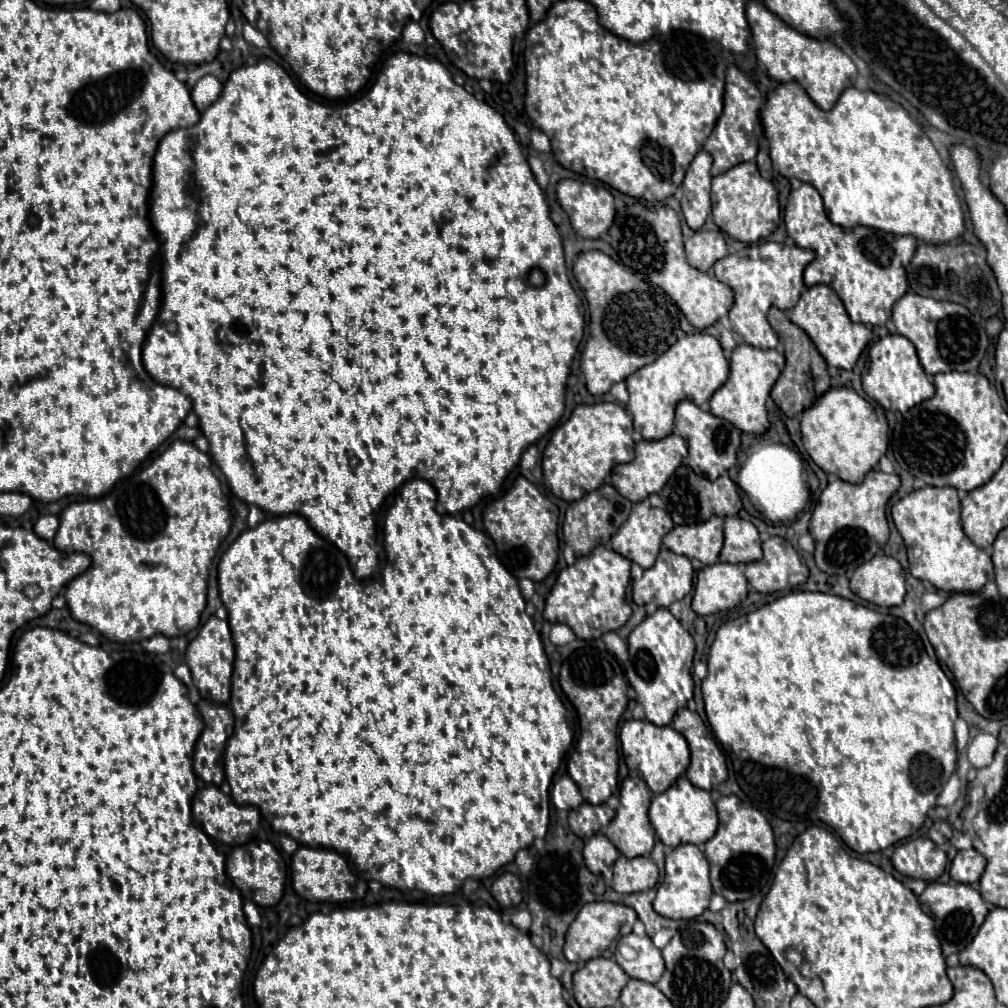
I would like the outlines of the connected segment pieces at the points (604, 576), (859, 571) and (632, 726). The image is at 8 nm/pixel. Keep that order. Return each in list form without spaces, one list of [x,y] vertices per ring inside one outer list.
[[[598,546],[590,556],[578,558],[572,566],[566,566],[546,598],[544,618],[554,622],[568,624],[574,634],[582,640],[602,638],[606,632],[622,628],[632,608],[626,602],[626,588],[630,584],[630,560],[614,552],[612,548]]]
[[[878,554],[854,570],[850,588],[872,604],[892,608],[900,606],[906,596],[904,580],[904,570],[896,558]]]
[[[628,720],[620,728],[620,744],[628,768],[640,774],[654,794],[666,792],[666,788],[670,788],[690,766],[690,748],[686,738],[672,726],[656,726],[648,720]]]

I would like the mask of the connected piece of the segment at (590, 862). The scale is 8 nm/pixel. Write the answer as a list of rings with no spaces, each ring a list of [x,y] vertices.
[[[596,834],[596,836],[586,840],[584,862],[594,875],[600,876],[610,871],[618,856],[620,856],[620,852],[616,850],[616,846],[606,836]]]

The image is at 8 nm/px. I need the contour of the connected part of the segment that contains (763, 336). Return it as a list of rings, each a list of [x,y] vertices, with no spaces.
[[[763,241],[746,246],[734,256],[726,256],[714,264],[714,274],[720,282],[732,288],[734,306],[730,308],[732,330],[742,336],[742,340],[754,348],[776,348],[778,336],[770,328],[766,314],[772,306],[782,310],[794,308],[802,292],[802,274],[804,268],[814,260],[812,250],[804,250],[798,246],[786,246],[778,242]]]

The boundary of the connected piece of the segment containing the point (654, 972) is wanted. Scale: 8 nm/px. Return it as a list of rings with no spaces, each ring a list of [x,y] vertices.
[[[628,934],[628,936],[620,938],[620,944],[626,944],[636,952],[634,960],[622,958],[620,952],[616,952],[616,956],[614,956],[616,962],[624,968],[624,972],[630,978],[650,982],[650,984],[656,984],[662,978],[664,958],[662,958],[662,952],[652,944],[652,940],[648,936]]]

